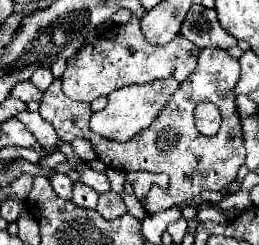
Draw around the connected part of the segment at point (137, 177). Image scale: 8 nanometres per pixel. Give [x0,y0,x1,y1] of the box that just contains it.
[126,172,169,200]

